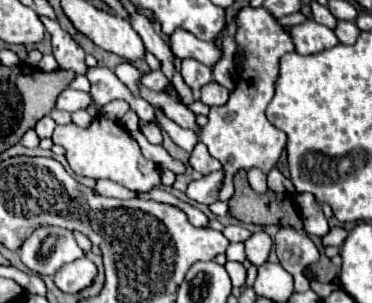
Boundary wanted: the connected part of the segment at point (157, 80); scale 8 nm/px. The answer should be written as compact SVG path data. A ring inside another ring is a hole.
M154 70L142 74L140 82L142 82L146 88L150 88L150 90L166 90L166 86L168 86L168 80L164 78L164 74L162 74L162 72L154 72Z

